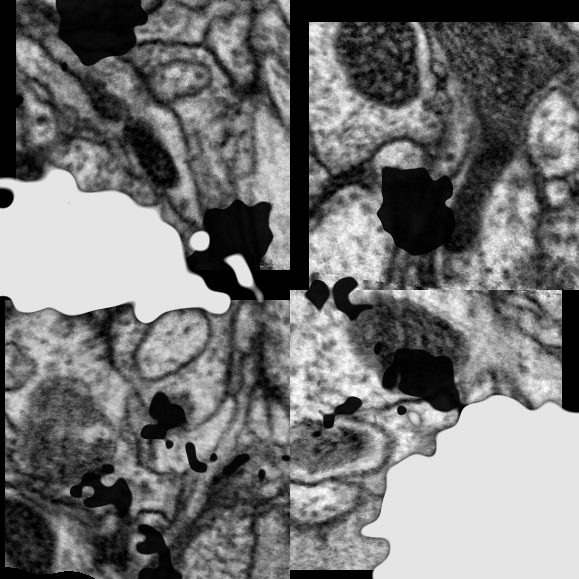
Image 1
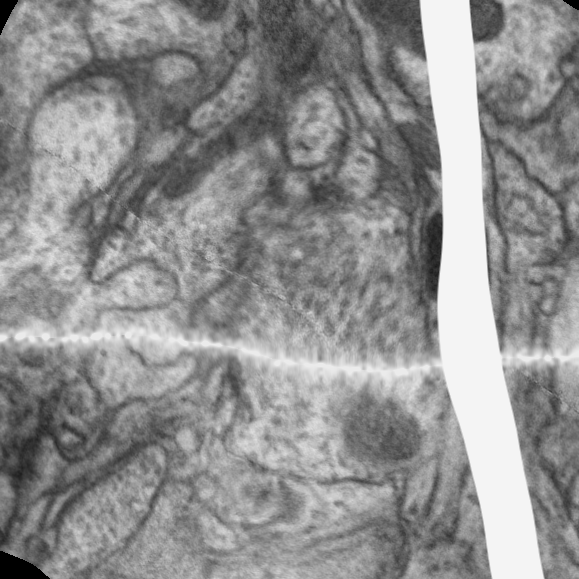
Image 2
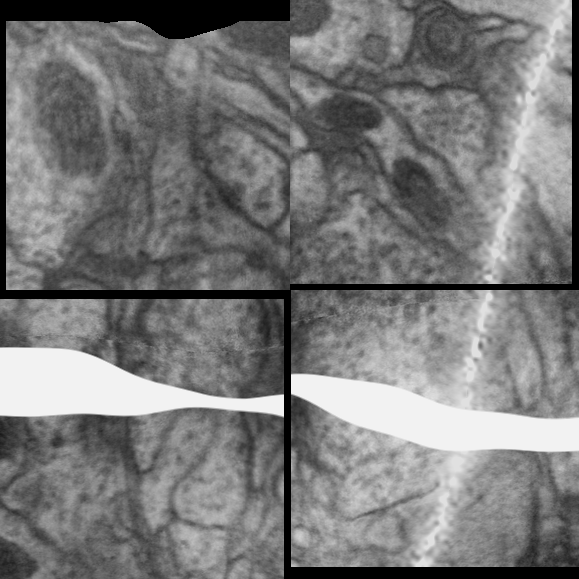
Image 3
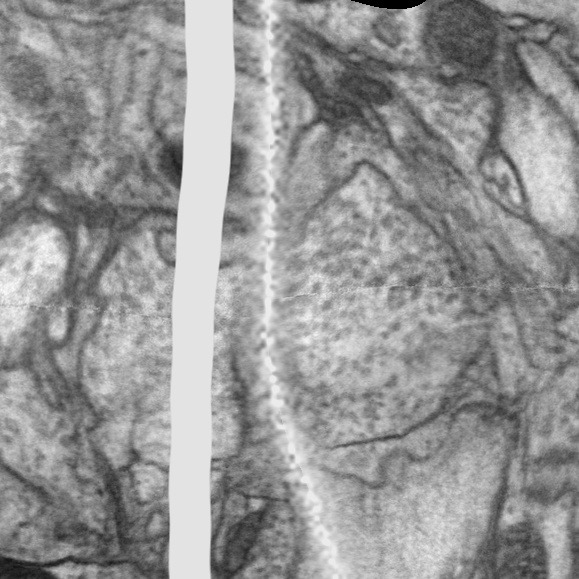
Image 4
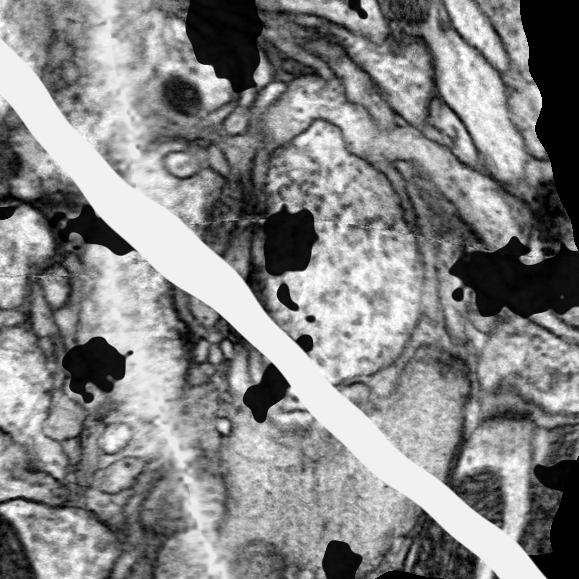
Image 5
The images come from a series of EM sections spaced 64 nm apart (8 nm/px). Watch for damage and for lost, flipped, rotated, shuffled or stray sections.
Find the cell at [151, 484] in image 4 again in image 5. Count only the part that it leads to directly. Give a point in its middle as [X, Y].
[115, 437]

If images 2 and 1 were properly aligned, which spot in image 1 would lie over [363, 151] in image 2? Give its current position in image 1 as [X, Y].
[38, 106]

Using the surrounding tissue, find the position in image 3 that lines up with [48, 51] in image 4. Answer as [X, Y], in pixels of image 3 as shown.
[95, 74]

